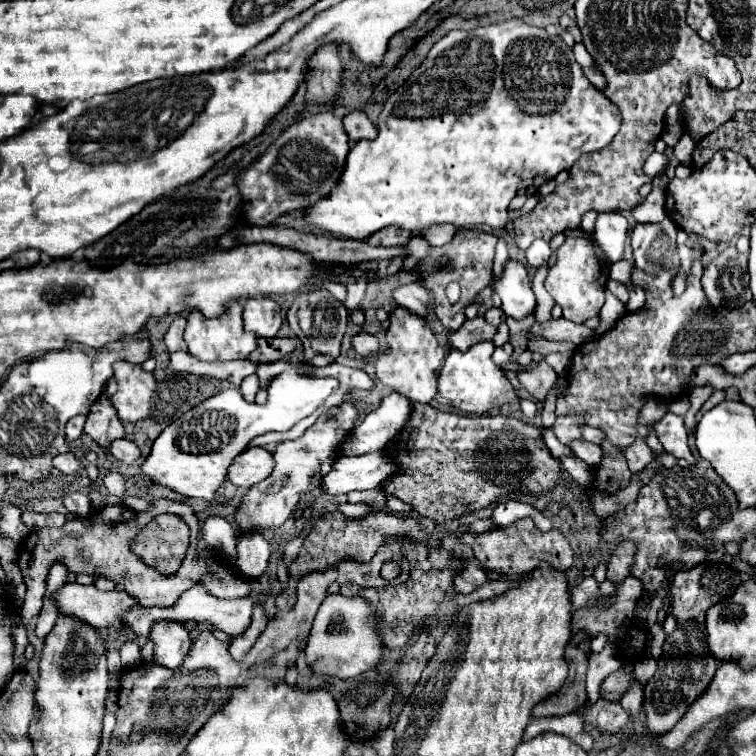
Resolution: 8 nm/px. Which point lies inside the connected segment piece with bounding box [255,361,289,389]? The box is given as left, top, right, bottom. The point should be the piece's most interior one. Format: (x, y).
(266, 372)

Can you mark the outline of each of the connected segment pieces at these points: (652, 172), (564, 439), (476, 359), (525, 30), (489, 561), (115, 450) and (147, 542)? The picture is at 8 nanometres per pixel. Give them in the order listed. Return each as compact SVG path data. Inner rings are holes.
M654 152L654 154L646 160L646 164L644 164L644 174L650 176L650 178L654 178L654 176L662 170L662 166L664 166L664 154Z
M560 416L556 418L552 430L556 434L556 438L564 444L570 446L570 442L574 440L582 440L582 426L584 426L584 418L582 416Z
M478 342L476 346L468 348L468 352L450 348L442 366L442 374L438 378L438 400L452 404L466 414L486 414L506 402L514 402L516 390L512 388L506 374L492 362L492 352L492 342Z
M508 20L502 24L474 28L470 32L452 30L432 46L432 50L428 52L420 68L414 70L414 74L406 80L406 84L400 86L390 96L390 100L384 104L380 118L378 118L378 138L374 142L360 140L350 150L338 186L332 190L328 198L322 198L316 204L312 204L306 212L306 218L308 222L316 224L326 234L332 234L336 238L354 238L354 240L366 240L374 232L382 230L384 226L392 226L392 224L408 228L412 232L418 232L430 224L454 224L454 226L488 224L492 228L504 228L508 222L508 212L506 212L508 202L516 196L516 190L528 188L532 184L540 186L544 180L552 180L558 172L568 170L582 154L602 150L616 136L620 122L622 122L620 110L600 90L596 90L588 82L588 78L584 78L584 72L580 70L580 64L576 62L572 48L566 46L560 36L550 36L544 28L528 26L522 20ZM482 90L490 90L484 102L482 102Z
M530 518L518 520L506 528L508 530L502 528L502 532L498 532L500 528L496 528L496 530L488 530L488 532L482 532L476 536L472 550L484 570L492 570L498 574L508 574L508 576L522 576L522 574L530 574L542 562L548 562L552 566L556 564L556 570L572 568L572 548L568 544L568 540L562 536L562 532L550 530L548 534L544 534L534 526L534 522Z
M114 440L112 446L108 448L108 454L114 456L116 460L124 462L124 464L134 464L140 458L140 450L132 440Z
M180 516L154 518L150 526L128 542L128 548L148 566L168 576L176 572L176 564L184 560L188 548L188 526Z

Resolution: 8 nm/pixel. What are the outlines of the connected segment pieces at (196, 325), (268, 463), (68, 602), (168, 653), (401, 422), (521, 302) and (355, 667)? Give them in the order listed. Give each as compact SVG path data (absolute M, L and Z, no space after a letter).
M242 300L228 302L228 310L224 310L218 318L204 318L200 310L192 310L188 314L188 326L184 340L188 344L188 352L200 360L244 360L252 350L256 350L256 334L246 332L242 328Z
M254 446L254 448L248 448L246 452L242 452L232 462L232 466L228 470L228 480L234 486L250 488L250 486L262 482L264 478L268 478L268 474L272 474L272 466L274 466L272 454L260 446Z
M76 582L64 584L52 594L52 600L60 614L80 618L80 622L88 622L94 630L108 626L120 628L122 614L136 604L128 592L102 592L94 586L82 586Z
M168 620L156 622L150 630L150 640L154 642L154 662L166 668L178 668L192 646L188 630Z
M388 394L380 408L370 412L354 430L352 438L342 444L340 456L358 456L384 448L402 432L412 412L412 402L404 394Z
M508 258L502 266L502 276L492 284L492 290L502 300L502 310L506 316L522 320L536 306L536 296L530 286L526 266L520 260Z
M342 594L326 596L310 630L306 646L308 666L314 672L342 680L374 670L382 658L382 638L376 634L376 624L378 618L364 598L344 598Z

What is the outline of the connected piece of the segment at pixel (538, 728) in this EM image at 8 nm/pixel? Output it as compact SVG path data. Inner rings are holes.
M568 714L568 716L560 716L560 718L546 718L546 720L530 720L530 724L526 726L526 732L524 732L524 740L530 740L538 732L546 732L546 730L554 730L556 734L570 738L572 742L582 746L586 752L588 752L588 746L594 746L592 736L588 732L584 732L582 714Z

